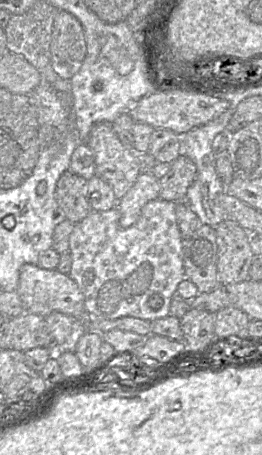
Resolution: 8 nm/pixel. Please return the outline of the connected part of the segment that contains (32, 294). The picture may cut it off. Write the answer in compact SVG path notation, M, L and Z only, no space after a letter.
M23 264L19 272L16 293L25 307L25 313L47 316L52 312L60 312L74 319L83 319L85 316L83 293L68 274L60 273L56 269L47 270L37 264Z

